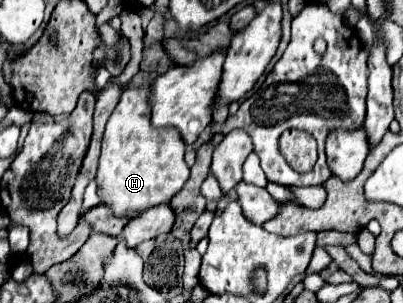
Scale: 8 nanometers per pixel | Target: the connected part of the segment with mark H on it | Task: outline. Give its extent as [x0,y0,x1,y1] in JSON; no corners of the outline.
[97,87,189,217]

